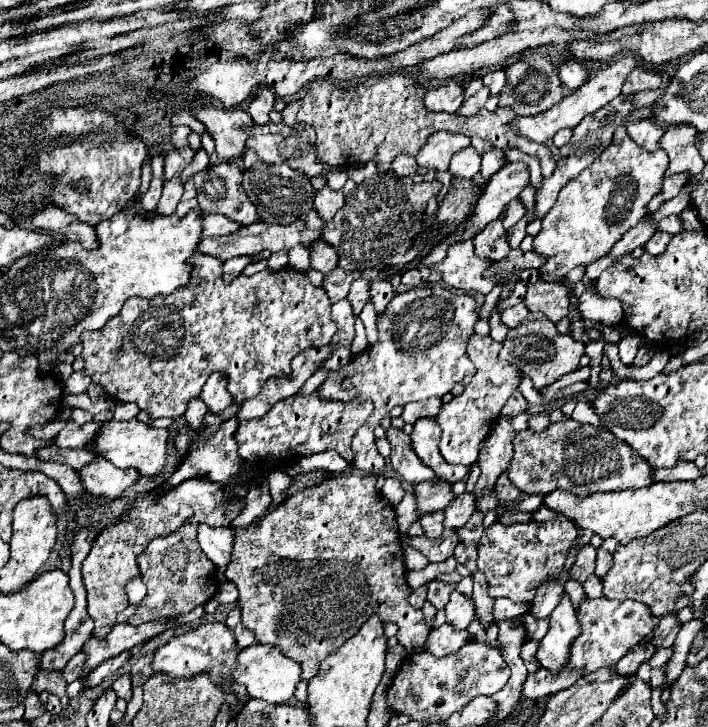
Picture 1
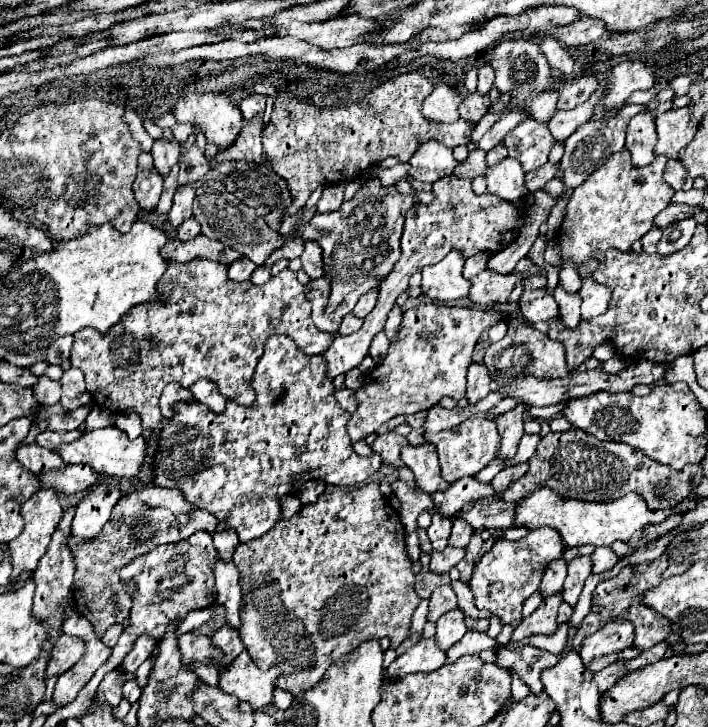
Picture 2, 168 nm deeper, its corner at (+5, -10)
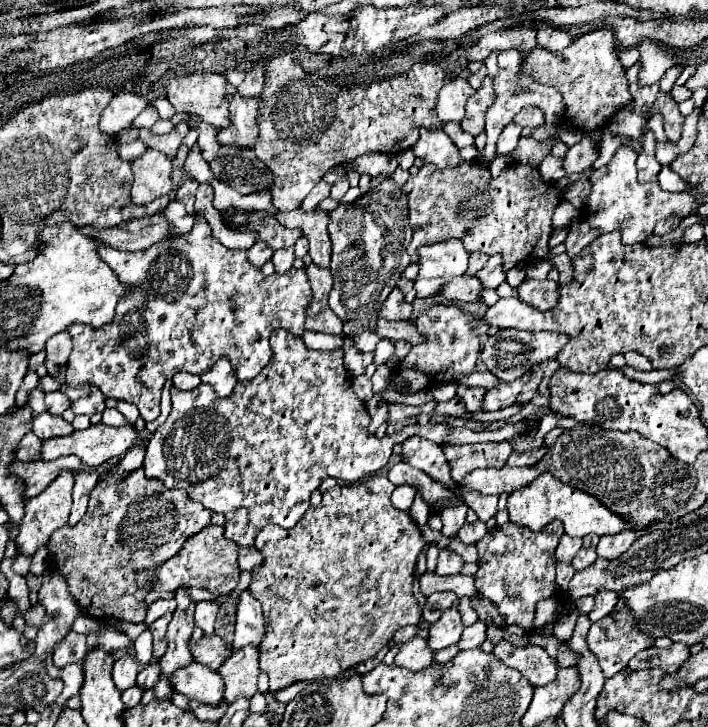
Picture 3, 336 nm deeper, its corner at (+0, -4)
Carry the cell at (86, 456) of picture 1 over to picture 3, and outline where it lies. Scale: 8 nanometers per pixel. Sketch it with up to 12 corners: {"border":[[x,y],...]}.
{"border":[[33,432],[17,446],[21,462],[41,460],[41,440]]}

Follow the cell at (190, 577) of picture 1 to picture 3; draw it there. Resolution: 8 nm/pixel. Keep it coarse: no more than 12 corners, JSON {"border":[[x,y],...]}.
{"border":[[207,526],[149,570],[147,592],[207,586],[229,594],[239,582],[237,544]]}

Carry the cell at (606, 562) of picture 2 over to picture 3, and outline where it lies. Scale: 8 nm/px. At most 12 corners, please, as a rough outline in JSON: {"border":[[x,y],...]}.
{"border":[[635,530],[603,536],[597,554],[615,560],[637,538]]}

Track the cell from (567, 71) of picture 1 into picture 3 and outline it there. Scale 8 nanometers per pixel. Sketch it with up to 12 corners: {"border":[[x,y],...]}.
{"border":[[539,28],[537,42],[553,54],[571,44],[567,32]]}

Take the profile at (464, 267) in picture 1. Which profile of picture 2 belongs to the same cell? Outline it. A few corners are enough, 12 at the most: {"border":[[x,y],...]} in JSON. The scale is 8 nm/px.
{"border":[[452,250],[422,270],[422,294],[452,302],[464,298],[464,256]]}

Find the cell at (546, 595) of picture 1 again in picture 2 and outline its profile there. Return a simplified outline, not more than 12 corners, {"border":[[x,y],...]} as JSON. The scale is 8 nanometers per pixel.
{"border":[[554,560],[544,572],[542,594],[562,592],[566,560]]}

